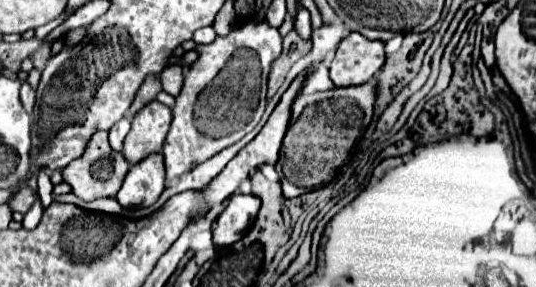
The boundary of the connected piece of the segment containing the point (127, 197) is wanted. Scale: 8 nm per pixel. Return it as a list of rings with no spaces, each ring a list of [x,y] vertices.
[[[150,154],[140,164],[134,164],[124,178],[116,196],[124,208],[152,206],[164,192],[164,160],[162,154]]]

